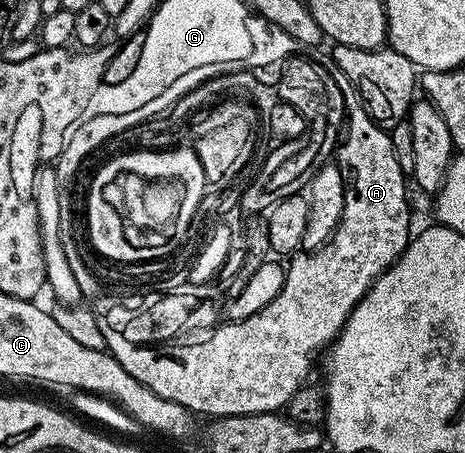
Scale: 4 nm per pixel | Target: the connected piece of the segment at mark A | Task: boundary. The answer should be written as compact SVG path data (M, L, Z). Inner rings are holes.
M327 57L322 60L322 65L331 74L335 88L339 90L345 122L349 127L349 137L341 140L343 148L340 146L335 153L344 180L344 209L327 243L315 251L292 254L289 259L291 264L288 262L285 267L287 276L285 285L281 285L281 293L277 293L277 297L273 297L273 301L269 301L261 313L226 322L223 331L211 339L211 343L204 343L201 347L172 348L171 351L135 351L135 347L115 347L110 351L121 365L125 365L125 373L133 373L141 385L153 389L153 393L169 401L177 401L177 405L187 408L196 416L252 415L286 408L299 388L308 382L307 374L319 350L321 355L324 349L330 348L335 342L349 313L353 313L353 309L365 298L377 277L381 277L381 273L396 263L412 238L411 207L407 204L408 180L401 165L397 165L397 153L393 153L390 134L371 120L349 77L337 69L334 61Z

